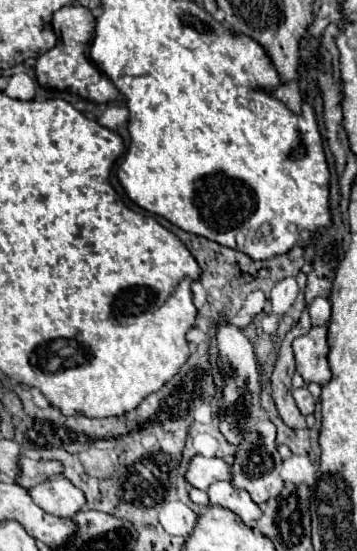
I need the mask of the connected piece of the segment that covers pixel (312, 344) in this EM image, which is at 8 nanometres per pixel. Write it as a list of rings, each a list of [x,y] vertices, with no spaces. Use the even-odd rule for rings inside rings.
[[[327,325],[313,327],[307,335],[293,341],[297,373],[303,377],[305,385],[329,383],[331,371],[327,365],[327,351]]]

